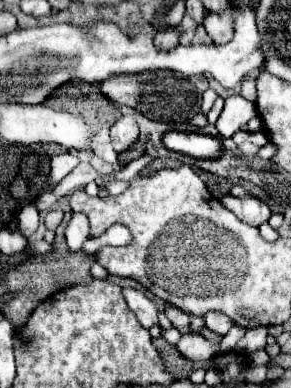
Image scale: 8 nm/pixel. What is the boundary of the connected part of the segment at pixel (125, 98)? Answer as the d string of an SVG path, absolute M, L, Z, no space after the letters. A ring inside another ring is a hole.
M154 70L154 72L140 72L140 74L116 74L102 80L98 86L100 92L112 102L130 106L150 120L182 124L200 112L202 92L208 88L208 80L206 76L184 76L172 70Z

